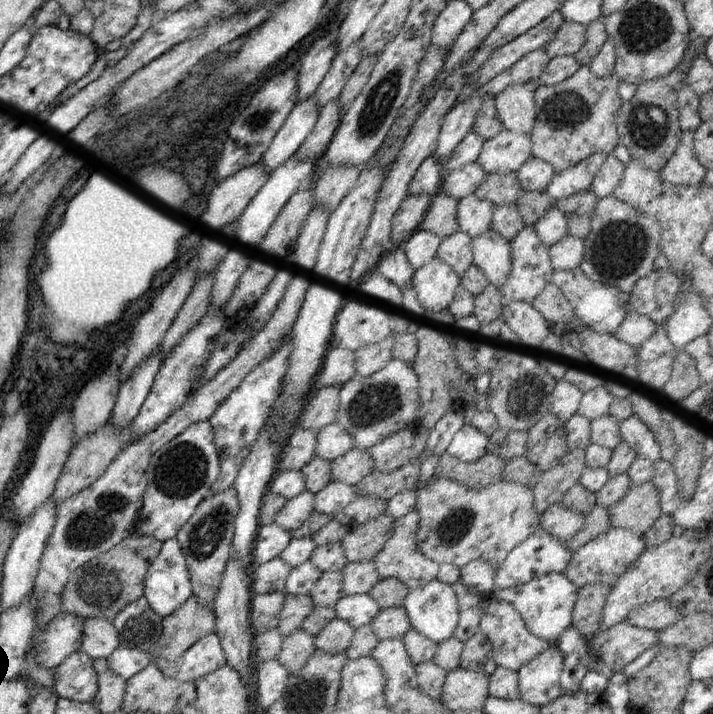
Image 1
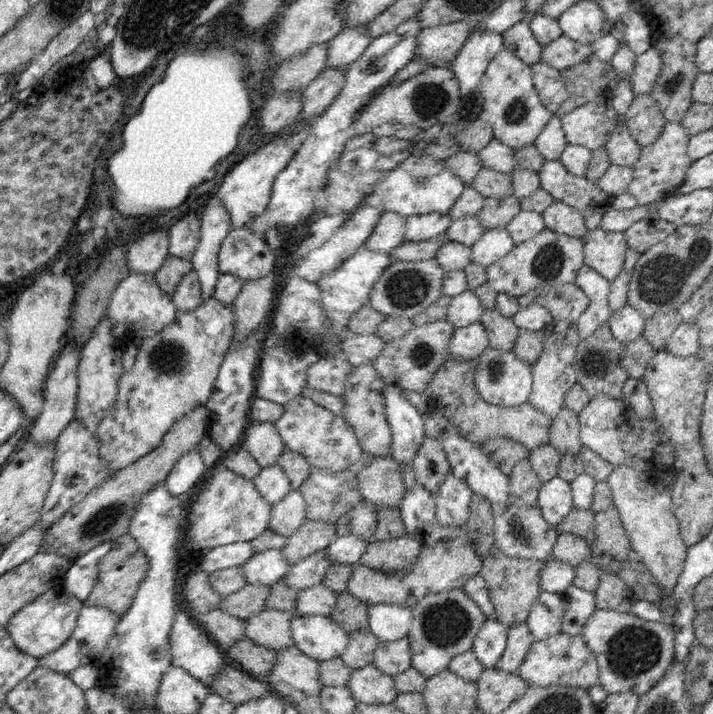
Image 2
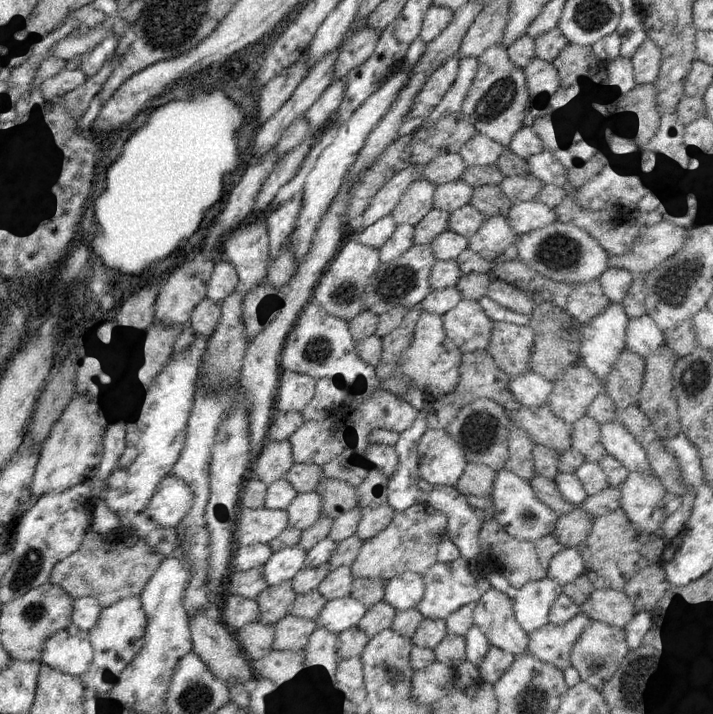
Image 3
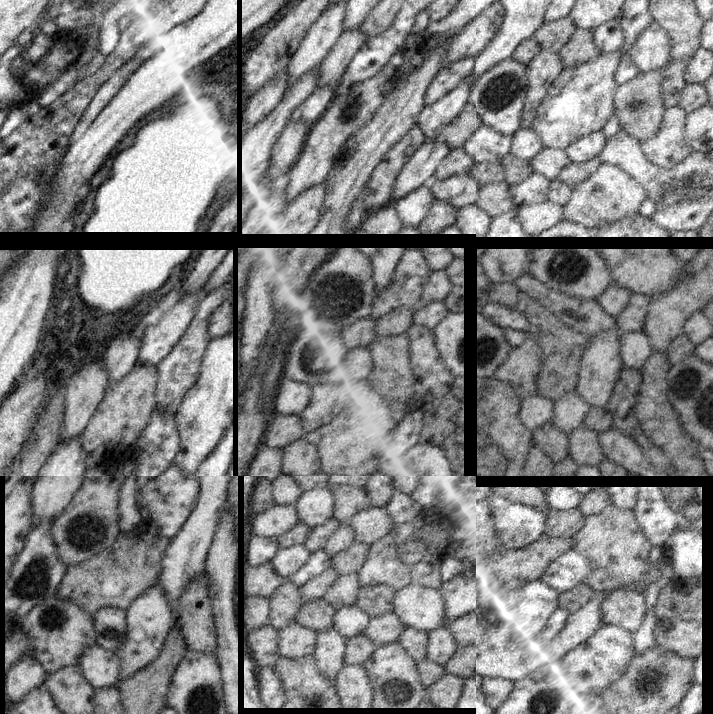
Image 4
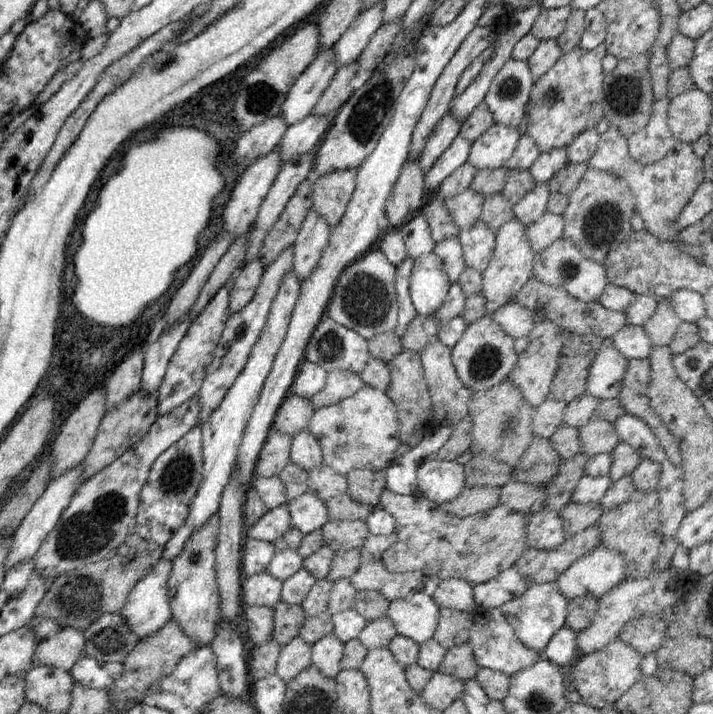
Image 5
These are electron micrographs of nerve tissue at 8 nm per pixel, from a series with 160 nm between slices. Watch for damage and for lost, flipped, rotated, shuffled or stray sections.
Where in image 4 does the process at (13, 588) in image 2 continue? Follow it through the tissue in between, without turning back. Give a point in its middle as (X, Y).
(59, 631)

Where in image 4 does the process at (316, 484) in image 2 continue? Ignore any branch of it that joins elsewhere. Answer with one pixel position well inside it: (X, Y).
(349, 500)

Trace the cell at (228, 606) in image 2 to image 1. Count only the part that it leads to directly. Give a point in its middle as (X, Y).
(296, 607)

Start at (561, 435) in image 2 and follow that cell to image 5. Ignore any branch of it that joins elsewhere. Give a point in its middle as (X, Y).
(599, 437)

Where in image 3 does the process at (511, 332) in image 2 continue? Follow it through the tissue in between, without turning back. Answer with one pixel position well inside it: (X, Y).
(511, 346)

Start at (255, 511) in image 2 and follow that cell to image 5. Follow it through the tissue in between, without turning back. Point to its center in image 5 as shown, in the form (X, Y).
(276, 522)

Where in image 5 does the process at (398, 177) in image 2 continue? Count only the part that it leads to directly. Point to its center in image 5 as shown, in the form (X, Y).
(417, 237)

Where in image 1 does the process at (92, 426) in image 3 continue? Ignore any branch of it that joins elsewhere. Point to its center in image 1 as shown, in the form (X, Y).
(21, 567)

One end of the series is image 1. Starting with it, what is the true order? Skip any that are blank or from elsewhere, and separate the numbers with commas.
1, 5, 4, 3, 2

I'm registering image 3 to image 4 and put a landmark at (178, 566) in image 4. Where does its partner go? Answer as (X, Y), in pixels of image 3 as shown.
(171, 566)

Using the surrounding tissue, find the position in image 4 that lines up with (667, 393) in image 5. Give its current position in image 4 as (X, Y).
(661, 415)

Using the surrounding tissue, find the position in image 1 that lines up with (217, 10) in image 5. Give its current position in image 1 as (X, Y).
(218, 26)

